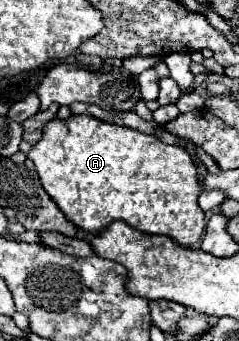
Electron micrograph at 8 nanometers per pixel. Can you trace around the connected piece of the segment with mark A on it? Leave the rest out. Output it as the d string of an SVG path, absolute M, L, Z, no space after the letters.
M71 115L67 119L53 119L51 123L47 123L43 127L43 137L41 141L31 147L31 151L27 153L27 159L31 159L37 167L37 175L41 179L41 185L43 189L49 193L49 197L59 205L59 209L63 211L63 215L77 227L77 229L83 229L85 233L101 233L111 221L125 221L127 225L131 225L133 229L139 229L141 233L151 233L151 235L167 235L171 237L173 241L177 241L179 245L183 247L191 247L195 245L197 241L201 241L203 237L203 229L205 229L205 213L203 209L199 207L197 203L197 197L201 193L199 189L199 177L197 177L197 167L195 167L195 161L193 157L179 145L165 145L161 143L157 137L153 135L145 135L141 131L133 131L129 127L119 127L119 125L113 125L113 123L105 123L105 121L99 121L91 115Z

